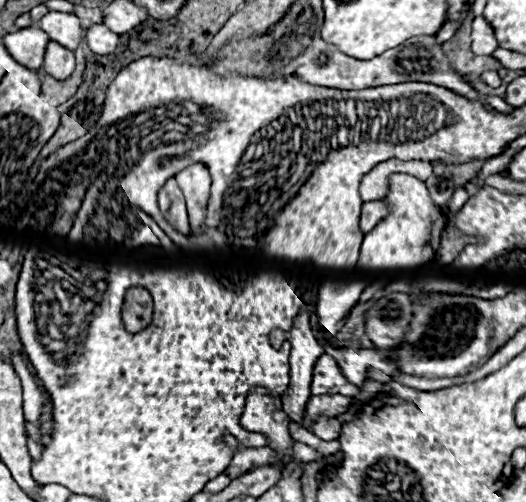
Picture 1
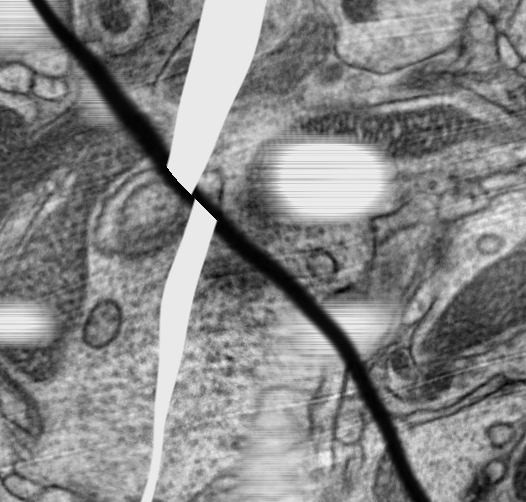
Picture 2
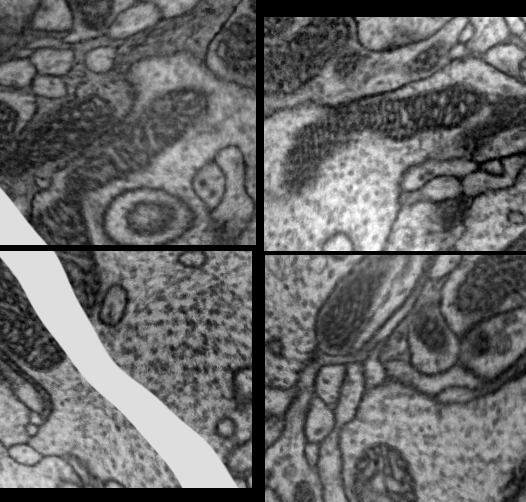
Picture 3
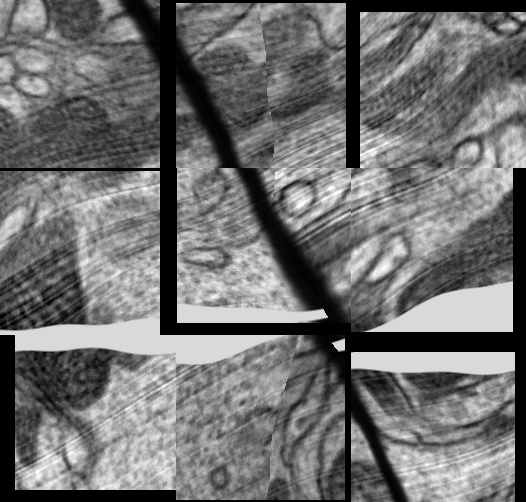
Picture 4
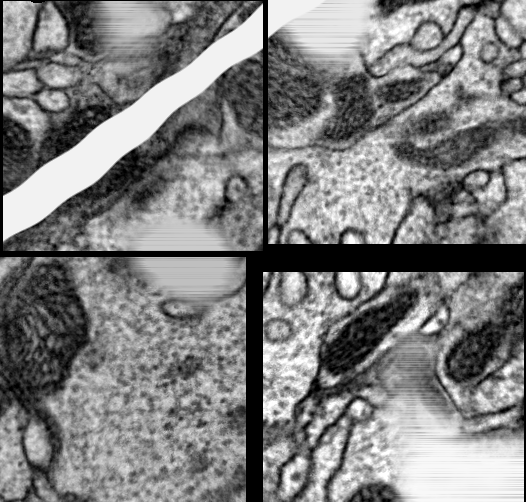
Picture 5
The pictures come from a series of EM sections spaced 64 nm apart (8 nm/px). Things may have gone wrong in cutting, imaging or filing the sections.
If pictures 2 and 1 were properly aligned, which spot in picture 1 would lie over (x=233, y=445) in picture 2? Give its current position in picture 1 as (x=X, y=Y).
(x=227, y=443)

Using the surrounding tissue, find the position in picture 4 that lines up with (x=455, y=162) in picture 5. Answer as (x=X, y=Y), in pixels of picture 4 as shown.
(x=442, y=131)

